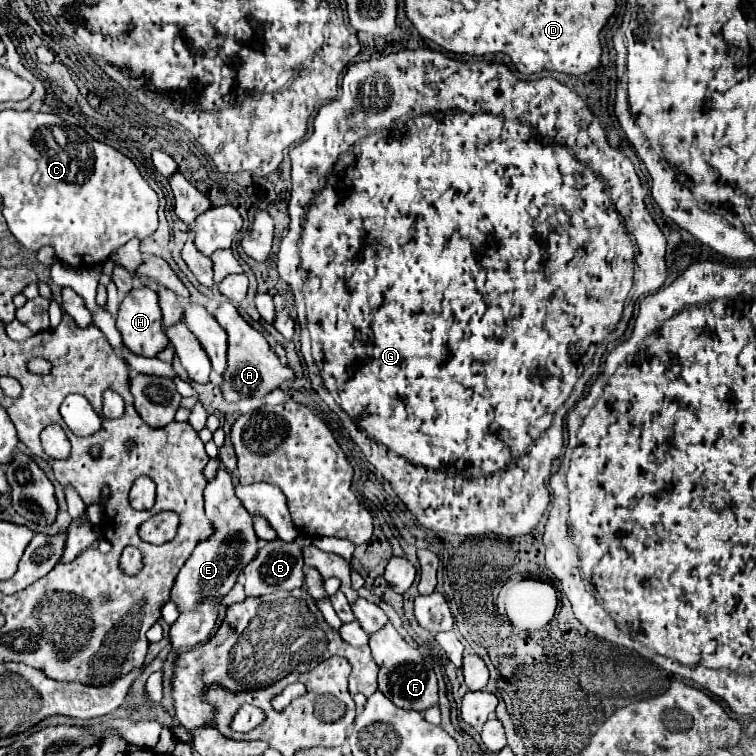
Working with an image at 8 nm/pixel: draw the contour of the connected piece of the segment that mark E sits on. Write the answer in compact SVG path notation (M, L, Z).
M220 466L214 480L208 482L204 488L204 500L206 516L214 524L214 536L196 546L170 592L171 601L180 610L180 618L170 628L172 648L194 648L210 638L216 628L220 598L234 586L236 576L258 552L258 538L252 528L252 518L236 498L230 472L226 468Z

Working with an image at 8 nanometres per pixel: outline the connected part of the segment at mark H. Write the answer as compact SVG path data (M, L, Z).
M136 286L126 294L126 298L120 302L116 326L122 334L124 346L136 354L152 358L168 346L168 336L164 334L164 328L162 328L162 312L158 306L158 294L148 286Z

